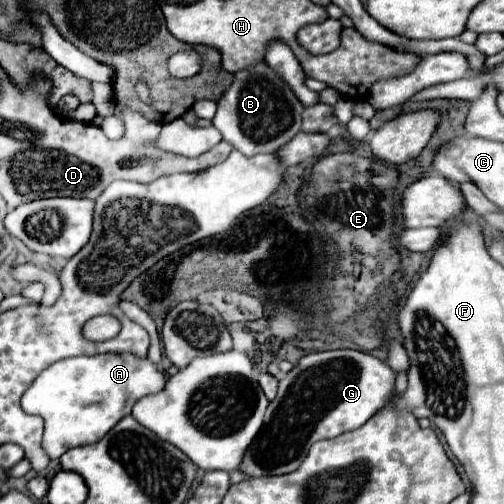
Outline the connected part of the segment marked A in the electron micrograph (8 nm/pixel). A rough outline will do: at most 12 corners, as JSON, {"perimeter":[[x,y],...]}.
{"perimeter":[[129,352],[65,358],[21,408],[45,420],[57,460],[101,440],[139,398],[159,364]]}

